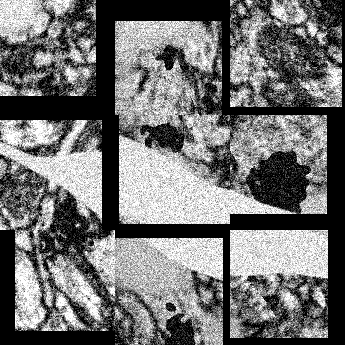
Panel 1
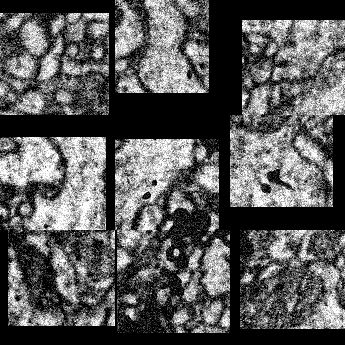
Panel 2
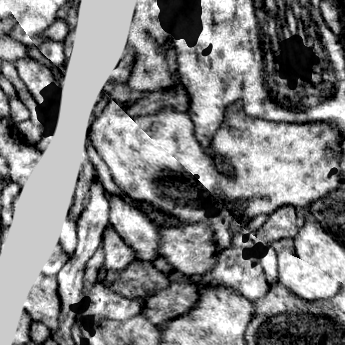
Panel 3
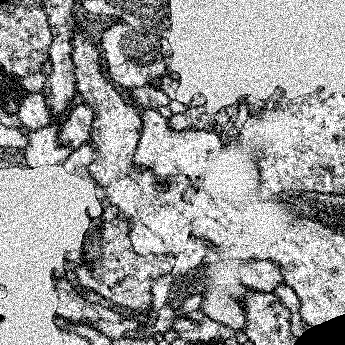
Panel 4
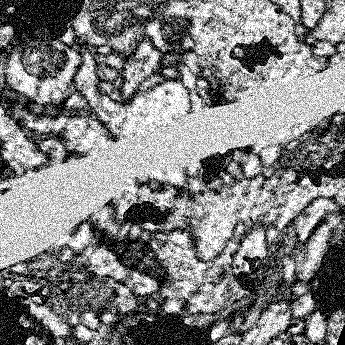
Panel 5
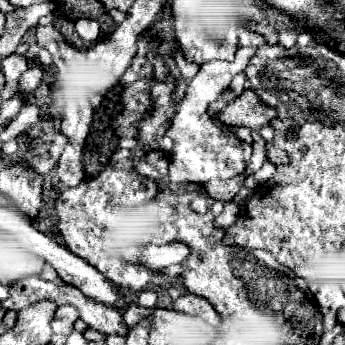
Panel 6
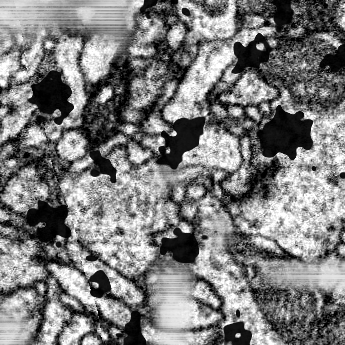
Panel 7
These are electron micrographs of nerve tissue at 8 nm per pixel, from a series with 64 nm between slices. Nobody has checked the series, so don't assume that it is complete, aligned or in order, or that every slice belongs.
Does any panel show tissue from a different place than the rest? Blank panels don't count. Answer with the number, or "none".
3

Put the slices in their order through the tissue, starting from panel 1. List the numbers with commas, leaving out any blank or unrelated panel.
1, 2, 4, 5, 6, 7

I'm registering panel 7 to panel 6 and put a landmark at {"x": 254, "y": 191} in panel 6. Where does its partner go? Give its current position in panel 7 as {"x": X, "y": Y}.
{"x": 251, "y": 175}

